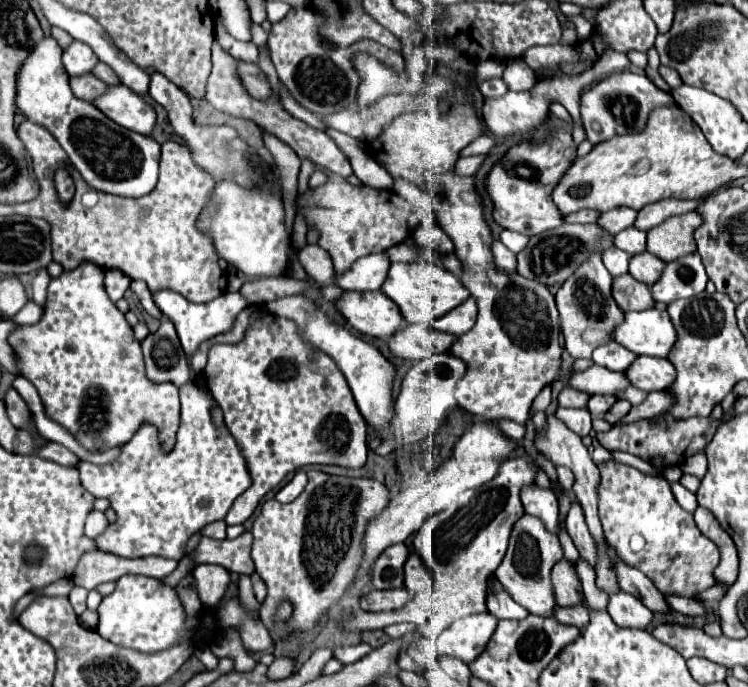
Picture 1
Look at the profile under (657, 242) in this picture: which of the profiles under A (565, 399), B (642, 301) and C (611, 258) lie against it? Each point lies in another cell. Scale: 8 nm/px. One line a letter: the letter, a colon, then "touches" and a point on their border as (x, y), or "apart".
A: apart
B: apart
C: apart

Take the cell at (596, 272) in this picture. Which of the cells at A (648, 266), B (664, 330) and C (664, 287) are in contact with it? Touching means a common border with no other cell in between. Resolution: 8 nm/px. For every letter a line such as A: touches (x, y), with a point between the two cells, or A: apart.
A: apart
B: touches (617, 325)
C: apart

